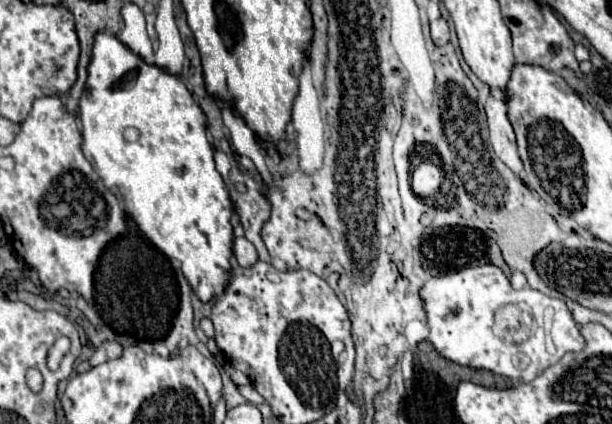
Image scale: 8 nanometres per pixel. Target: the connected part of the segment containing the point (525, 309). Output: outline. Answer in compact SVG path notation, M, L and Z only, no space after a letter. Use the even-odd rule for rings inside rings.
M424 258L423 265L411 269L423 282L419 295L421 295L423 307L425 307L427 329L429 330L428 338L425 341L430 342L435 347L435 351L439 355L443 355L445 359L465 365L465 367L473 367L473 369L487 369L491 373L497 373L497 375L503 375L509 379L531 381L539 373L543 373L543 369L555 365L565 353L569 353L569 351L577 353L583 349L585 341L579 335L579 329L561 299L547 297L541 291L535 291L529 287L515 291L509 285L509 279L503 275L503 271L491 263L466 265L458 271L436 276L427 271L427 266ZM417 267L424 267L427 274L419 271ZM497 309L499 309L499 337L493 333Z

